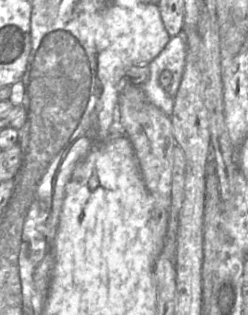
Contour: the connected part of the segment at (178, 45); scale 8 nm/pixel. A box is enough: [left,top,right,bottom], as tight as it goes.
[149,35,187,99]

